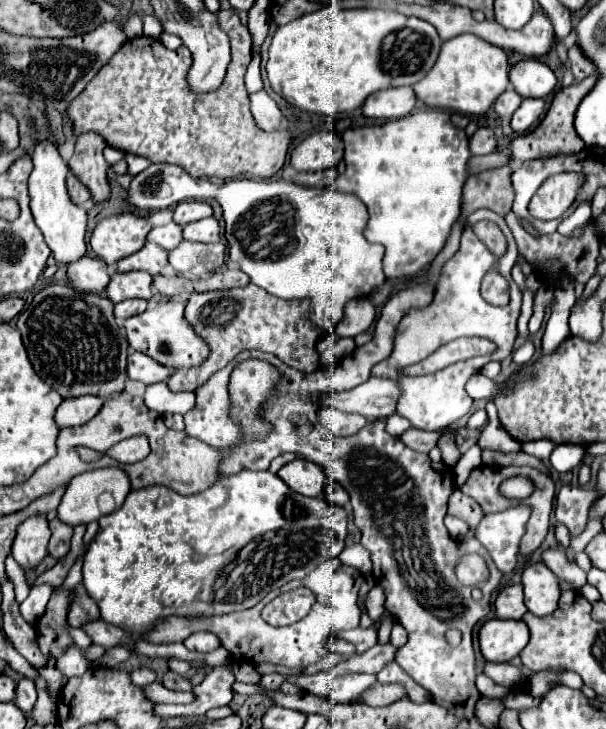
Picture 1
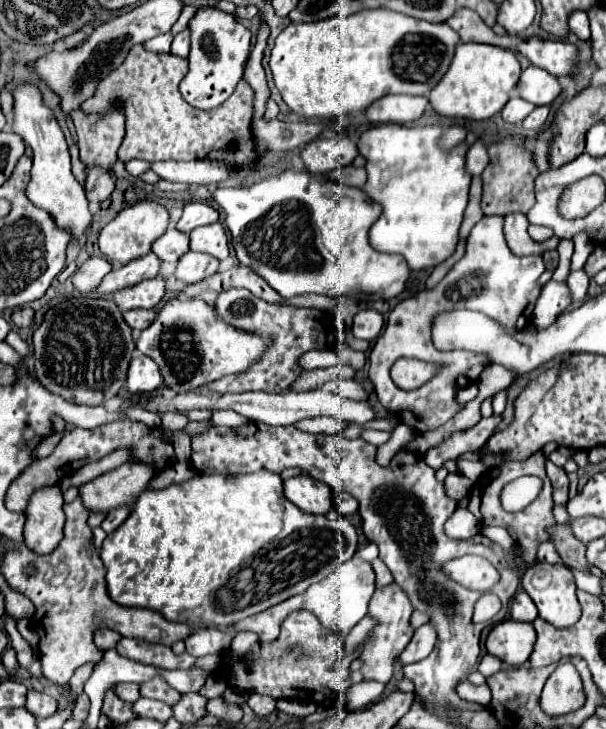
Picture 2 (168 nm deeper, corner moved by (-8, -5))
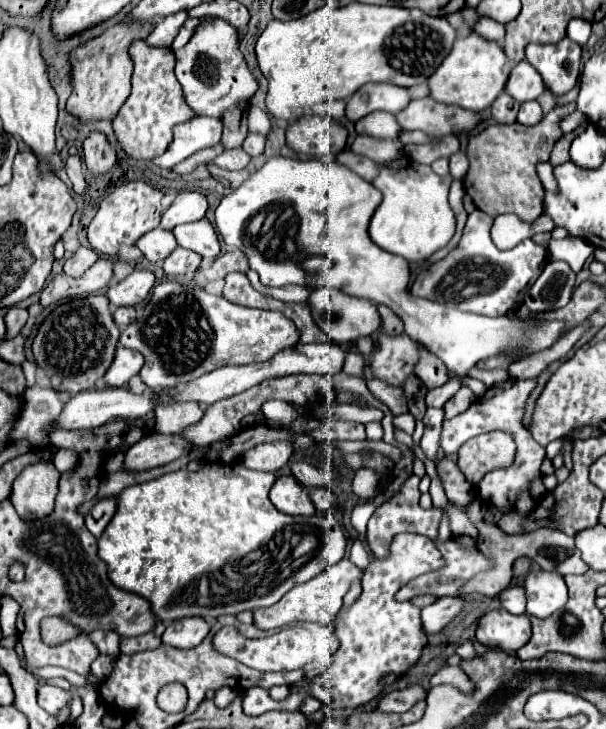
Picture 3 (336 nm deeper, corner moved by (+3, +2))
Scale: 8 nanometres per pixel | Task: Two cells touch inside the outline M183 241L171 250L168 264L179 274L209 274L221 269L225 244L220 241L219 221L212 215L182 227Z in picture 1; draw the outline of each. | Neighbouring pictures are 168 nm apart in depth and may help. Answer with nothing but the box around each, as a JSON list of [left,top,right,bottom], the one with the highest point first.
[[182,215,220,244],[168,239,225,274]]

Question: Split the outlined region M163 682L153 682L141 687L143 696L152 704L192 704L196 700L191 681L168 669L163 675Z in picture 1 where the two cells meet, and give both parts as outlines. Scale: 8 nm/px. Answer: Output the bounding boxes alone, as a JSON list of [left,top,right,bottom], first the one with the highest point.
[[162,669,192,691],[141,682,196,705]]

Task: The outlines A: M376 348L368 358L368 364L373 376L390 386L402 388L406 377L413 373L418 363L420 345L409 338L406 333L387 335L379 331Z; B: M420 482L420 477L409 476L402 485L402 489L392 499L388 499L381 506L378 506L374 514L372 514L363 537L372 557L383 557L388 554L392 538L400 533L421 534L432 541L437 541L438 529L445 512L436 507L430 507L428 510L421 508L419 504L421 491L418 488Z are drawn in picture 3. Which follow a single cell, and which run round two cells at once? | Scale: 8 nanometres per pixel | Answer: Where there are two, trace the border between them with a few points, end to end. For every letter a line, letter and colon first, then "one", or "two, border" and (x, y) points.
A: one
B: one

